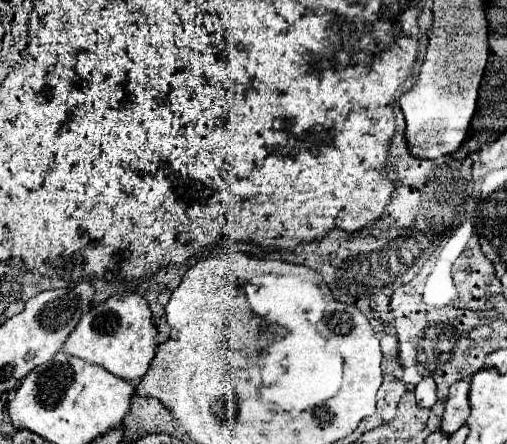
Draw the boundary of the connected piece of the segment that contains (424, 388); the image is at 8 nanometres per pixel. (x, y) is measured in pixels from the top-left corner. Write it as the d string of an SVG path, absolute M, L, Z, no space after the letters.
M424 377L424 379L416 385L414 395L416 395L418 405L422 405L422 407L432 407L432 405L438 401L438 395L436 395L436 381L434 381L432 377Z

